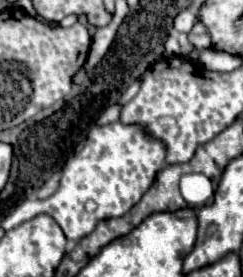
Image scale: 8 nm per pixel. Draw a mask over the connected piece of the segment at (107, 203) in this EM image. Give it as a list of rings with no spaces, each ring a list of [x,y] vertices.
[[[110,122],[92,126],[82,146],[64,166],[60,188],[46,200],[38,200],[34,212],[50,214],[68,240],[78,242],[90,234],[100,220],[124,216],[150,188],[154,176],[166,166],[166,146],[162,140],[146,136],[142,124]]]

